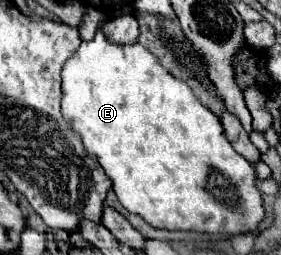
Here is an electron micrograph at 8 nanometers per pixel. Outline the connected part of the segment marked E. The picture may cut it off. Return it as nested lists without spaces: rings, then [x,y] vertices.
[[[106,19],[98,25],[98,31],[94,35],[94,39],[84,41],[80,45],[80,49],[74,53],[74,57],[68,59],[68,63],[62,69],[62,115],[66,119],[66,123],[70,123],[70,129],[74,133],[80,135],[86,151],[90,155],[94,155],[100,163],[100,167],[106,171],[106,175],[112,179],[112,187],[114,193],[118,197],[118,201],[130,211],[140,215],[142,219],[146,219],[150,225],[154,227],[164,227],[164,229],[182,229],[182,231],[208,231],[208,233],[250,233],[256,229],[256,225],[262,221],[264,217],[264,209],[262,209],[262,197],[260,191],[254,187],[254,179],[256,173],[252,169],[252,165],[234,151],[234,147],[226,141],[224,137],[224,129],[220,125],[220,119],[208,111],[192,93],[192,89],[176,79],[174,75],[170,75],[158,61],[158,57],[154,53],[150,53],[144,45],[140,43],[130,43],[130,45],[118,45],[108,41],[108,37],[104,35],[102,27],[104,27]]]

